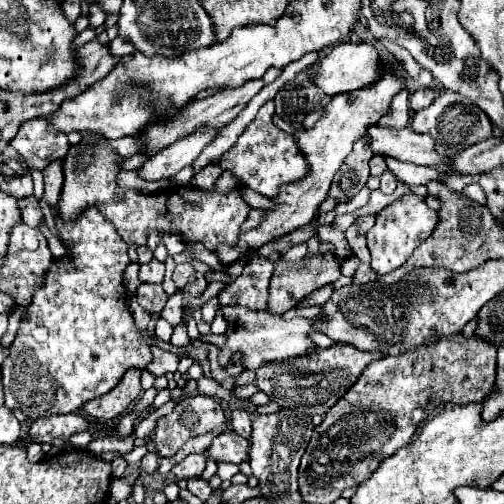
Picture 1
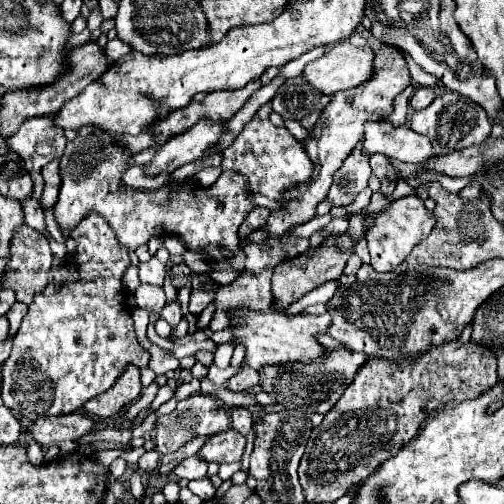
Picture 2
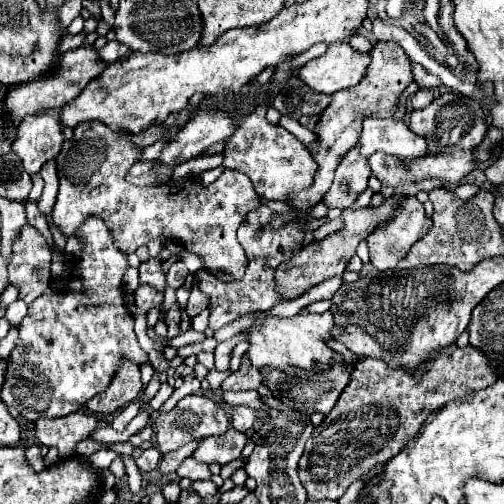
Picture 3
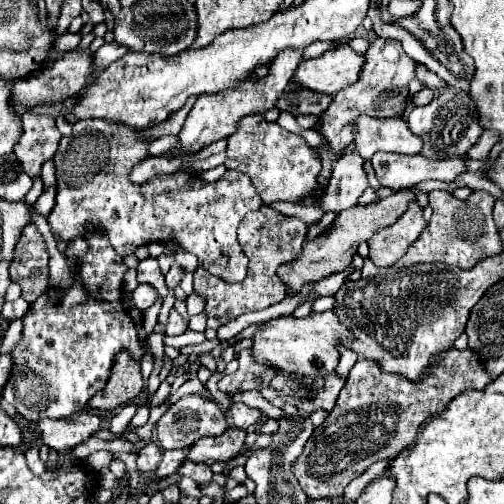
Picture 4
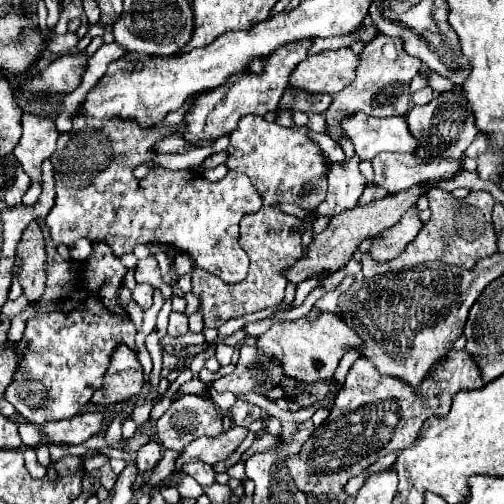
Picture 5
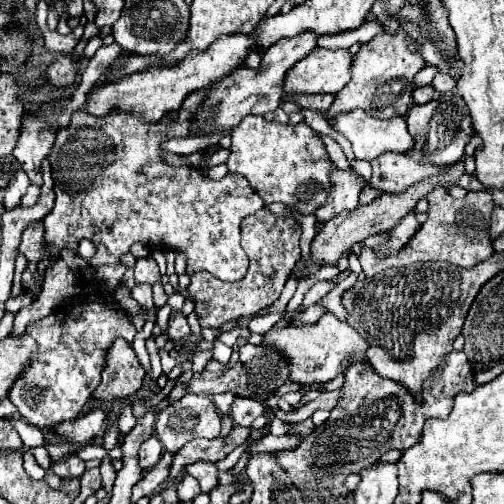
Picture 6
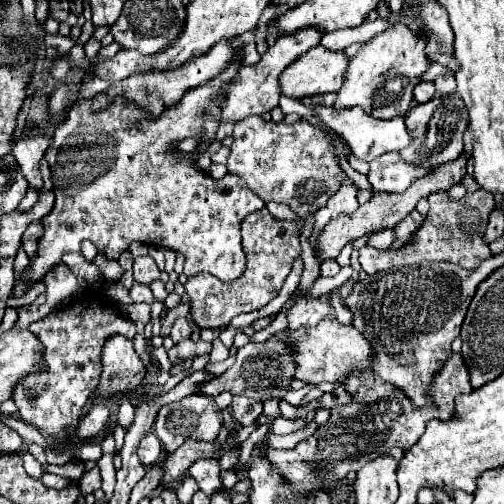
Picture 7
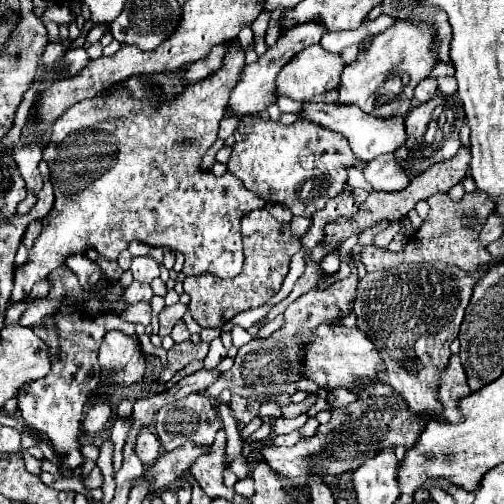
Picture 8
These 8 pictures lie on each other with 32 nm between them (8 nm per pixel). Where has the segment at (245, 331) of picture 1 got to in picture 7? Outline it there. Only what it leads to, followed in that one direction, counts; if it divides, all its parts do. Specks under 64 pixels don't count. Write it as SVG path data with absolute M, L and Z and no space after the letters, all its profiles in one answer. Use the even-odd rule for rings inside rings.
M334 316L324 318L316 328L308 328L308 330L300 328L290 336L278 334L278 338L290 340L294 344L296 364L298 364L296 378L312 384L322 384L322 382L346 384L348 372L372 370L372 360L376 360L376 356L372 356L372 344L364 340L364 336L356 332L354 326L344 326Z

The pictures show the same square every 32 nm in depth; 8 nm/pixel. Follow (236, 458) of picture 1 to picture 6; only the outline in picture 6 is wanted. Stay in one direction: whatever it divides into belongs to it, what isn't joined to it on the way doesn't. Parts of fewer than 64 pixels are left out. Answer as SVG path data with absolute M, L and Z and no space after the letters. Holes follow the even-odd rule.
M234 426L230 430L230 434L218 436L214 440L190 440L188 444L184 444L174 456L172 456L172 464L170 464L170 474L168 478L178 478L180 474L184 474L184 468L188 464L194 464L198 460L210 460L210 462L218 462L222 460L228 452L232 452L236 446L244 444L250 436L252 428L242 428L242 426Z

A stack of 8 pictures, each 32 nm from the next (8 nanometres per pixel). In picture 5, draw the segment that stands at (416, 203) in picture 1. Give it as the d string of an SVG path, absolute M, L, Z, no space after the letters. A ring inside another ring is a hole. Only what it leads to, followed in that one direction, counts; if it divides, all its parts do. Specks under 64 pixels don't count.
M416 206L410 208L398 224L394 224L392 228L388 228L386 232L382 232L376 242L372 244L370 252L372 252L372 258L378 260L378 262L386 262L386 260L392 260L396 258L408 242L412 242L416 238L416 234L420 232L422 228L422 222L418 218L418 210Z

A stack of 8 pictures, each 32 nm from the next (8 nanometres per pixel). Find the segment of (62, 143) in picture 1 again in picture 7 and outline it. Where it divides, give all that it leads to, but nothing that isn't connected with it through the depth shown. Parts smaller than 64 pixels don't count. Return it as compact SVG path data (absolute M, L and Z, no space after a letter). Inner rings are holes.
M32 130L30 134L16 140L12 148L12 156L20 164L20 170L24 172L24 178L28 180L28 186L34 190L42 190L42 176L40 176L40 160L44 152L50 146L50 136L42 130Z

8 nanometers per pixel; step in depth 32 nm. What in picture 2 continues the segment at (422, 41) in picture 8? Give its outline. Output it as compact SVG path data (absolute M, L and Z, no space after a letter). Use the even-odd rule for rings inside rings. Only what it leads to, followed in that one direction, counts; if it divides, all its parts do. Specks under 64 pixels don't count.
M382 44L380 50L376 50L376 62L372 66L372 76L370 80L366 80L364 84L360 84L360 88L350 88L344 92L336 92L330 100L330 104L322 110L318 124L314 126L314 130L310 130L312 138L304 144L310 160L314 162L316 170L314 176L310 180L308 186L302 186L300 190L290 190L286 192L280 202L284 204L284 212L272 212L268 218L268 224L264 230L256 230L250 238L254 242L262 240L268 232L272 234L282 234L288 228L294 228L298 224L308 222L314 216L316 206L326 198L330 186L332 186L332 178L334 172L340 168L340 164L344 162L344 158L352 152L352 148L362 140L364 128L362 124L366 120L382 120L388 118L394 110L394 98L410 84L410 72L408 72L408 62L402 54L402 50L398 46L392 44Z

